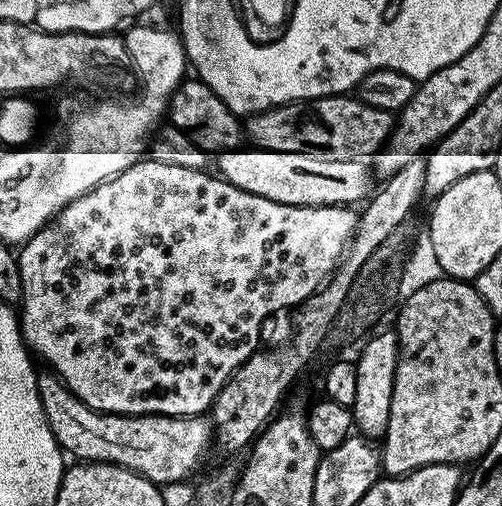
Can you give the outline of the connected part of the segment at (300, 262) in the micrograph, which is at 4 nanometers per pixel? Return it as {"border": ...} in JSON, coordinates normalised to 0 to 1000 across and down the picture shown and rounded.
{"border":[[[293,310],[281,312],[279,320],[265,326],[259,334],[251,334],[239,346],[229,346],[225,354],[213,354],[211,360],[193,366],[185,377],[175,377],[163,389],[155,389],[147,397],[139,397],[139,405],[131,405],[120,423],[112,427],[104,439],[94,441],[86,453],[56,472],[36,496],[36,518],[40,522],[40,553],[44,555],[44,571],[40,581],[44,597],[36,607],[36,632],[40,652],[48,666],[48,676],[66,696],[72,694],[98,717],[102,731],[118,741],[120,751],[143,771],[147,779],[159,787],[171,800],[179,800],[179,808],[189,812],[209,812],[211,816],[227,816],[229,820],[402,820],[420,806],[422,794],[434,785],[434,777],[450,761],[456,745],[474,731],[476,725],[496,706],[508,698],[520,684],[518,646],[528,634],[542,628],[554,615],[574,615],[588,611],[598,601],[608,599],[620,583],[637,573],[647,559],[653,557],[659,542],[667,536],[677,520],[685,494],[693,488],[693,478],[701,474],[701,462],[709,457],[709,441],[713,425],[699,407],[683,409],[596,409],[594,405],[562,405],[554,397],[538,397],[530,389],[514,389],[506,381],[490,381],[482,374],[474,374],[466,366],[458,366],[446,354],[432,350],[428,344],[412,346],[416,340],[406,334],[380,330],[378,334],[355,334],[355,326],[315,326],[315,318]]]}

